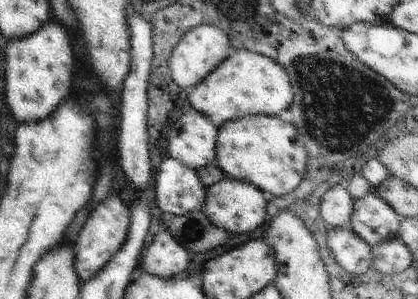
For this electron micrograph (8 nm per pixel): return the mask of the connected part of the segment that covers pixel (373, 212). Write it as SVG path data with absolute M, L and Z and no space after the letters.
M373 190L365 197L354 200L348 227L371 247L375 247L381 242L397 238L402 218L402 215Z

